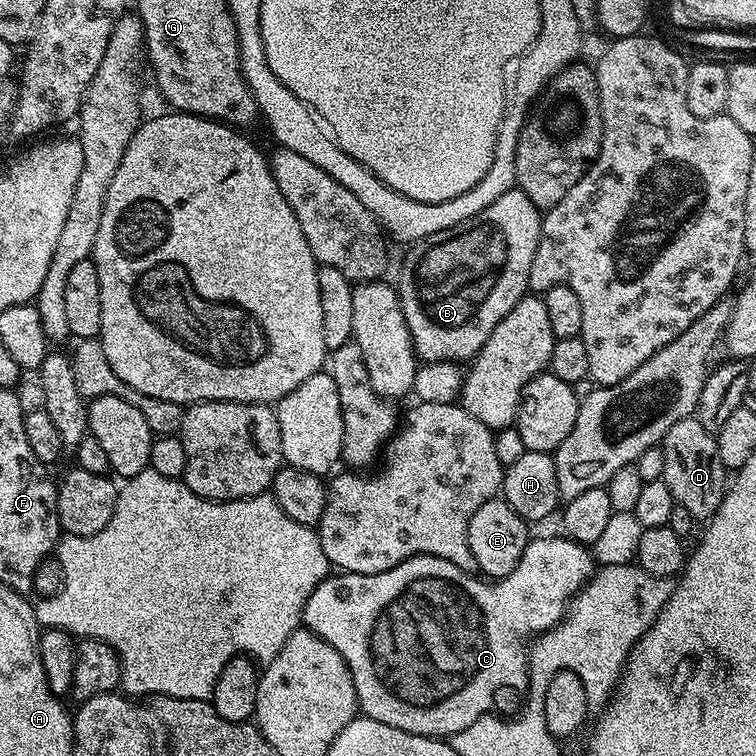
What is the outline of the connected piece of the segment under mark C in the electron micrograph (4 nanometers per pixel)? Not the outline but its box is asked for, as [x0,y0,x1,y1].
[319,534,594,738]

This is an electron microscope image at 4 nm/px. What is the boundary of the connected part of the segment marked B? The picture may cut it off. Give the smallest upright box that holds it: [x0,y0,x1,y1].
[398,187,541,364]

